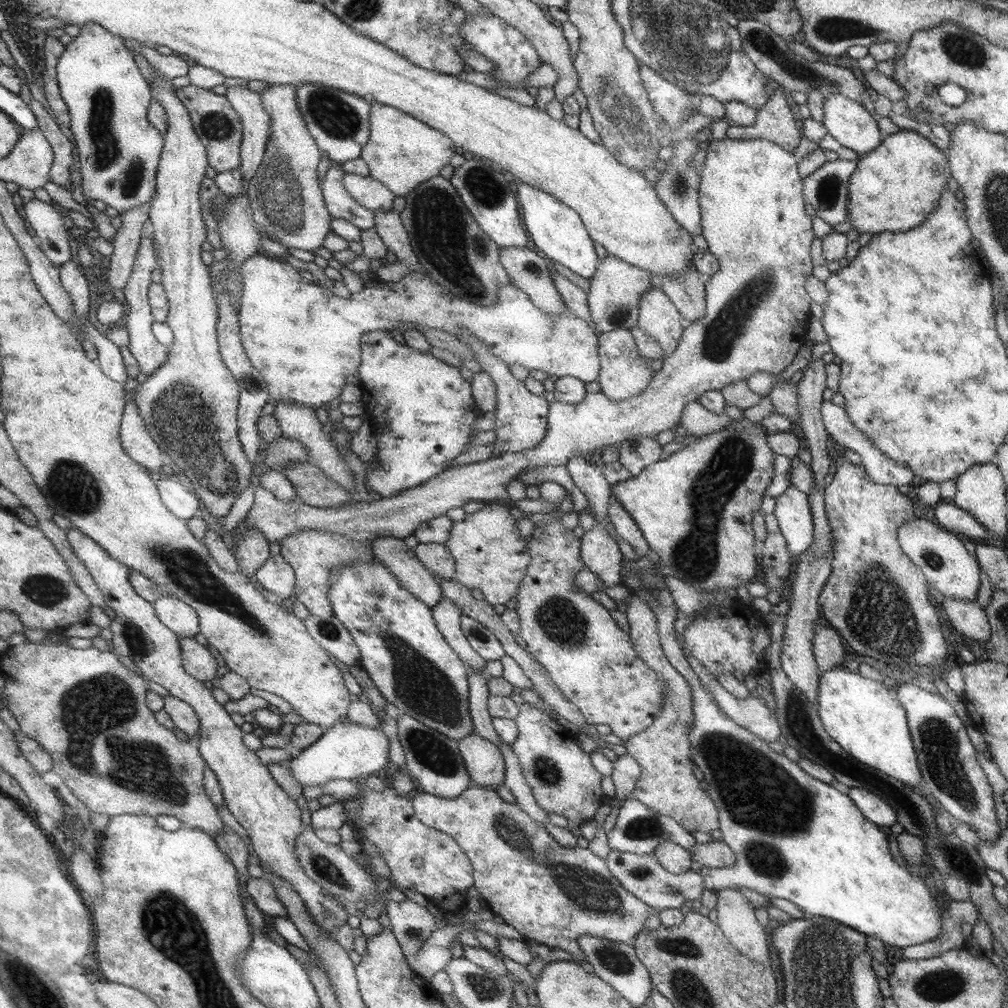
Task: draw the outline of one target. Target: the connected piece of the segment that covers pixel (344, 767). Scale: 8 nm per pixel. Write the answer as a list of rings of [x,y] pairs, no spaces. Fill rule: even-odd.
[[[335,723],[319,740],[304,748],[299,755],[290,758],[286,764],[293,777],[302,785],[324,786],[329,780],[366,780],[370,774],[382,770],[388,764],[388,737],[382,729],[361,725],[360,723]]]

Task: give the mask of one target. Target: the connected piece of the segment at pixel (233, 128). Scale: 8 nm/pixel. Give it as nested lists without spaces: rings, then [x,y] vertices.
[[[186,86],[176,89],[176,97],[180,98],[188,109],[194,122],[195,132],[207,149],[208,165],[218,173],[234,170],[240,167],[242,161],[243,123],[235,108],[224,95],[214,94],[198,86]]]

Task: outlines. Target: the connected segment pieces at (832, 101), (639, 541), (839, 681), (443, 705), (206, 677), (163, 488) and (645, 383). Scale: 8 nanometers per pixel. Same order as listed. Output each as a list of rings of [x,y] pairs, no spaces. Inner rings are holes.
[[[842,94],[824,99],[822,124],[842,146],[856,154],[866,154],[878,148],[882,142],[880,128],[872,114]]]
[[[612,493],[609,497],[608,517],[614,528],[616,528],[618,535],[632,546],[640,558],[652,555],[648,541],[644,538],[640,527],[636,525],[636,521],[632,519],[632,515],[612,496]]]
[[[846,666],[834,667],[834,669],[820,674],[818,706],[819,717],[822,719],[827,733],[855,759],[878,768],[894,778],[900,778],[900,782],[904,782],[904,784],[916,784],[922,780],[916,750],[914,750],[914,744],[912,744],[912,738],[908,732],[906,710],[900,706],[900,702],[896,702],[892,698],[892,694],[880,682],[862,678],[860,674],[852,674],[852,672],[848,672]]]
[[[376,560],[374,563],[358,562],[337,567],[330,578],[328,598],[332,602],[333,616],[350,631],[358,645],[359,664],[371,675],[388,703],[396,706],[400,714],[414,717],[414,720],[452,740],[459,741],[474,734],[468,668],[435,625],[435,618],[432,618],[432,612],[426,603],[420,602],[414,594],[404,590],[400,580]]]
[[[180,637],[180,646],[183,650],[183,666],[188,674],[212,684],[218,670],[218,664],[212,654],[204,646],[200,646],[194,637]]]
[[[176,477],[158,480],[160,494],[163,495],[164,504],[178,518],[186,521],[199,515],[199,498],[189,488],[180,483]]]
[[[628,329],[612,330],[612,332],[599,333],[599,354],[602,369],[597,379],[602,393],[608,395],[610,401],[626,400],[652,384],[654,370],[649,366],[649,359],[640,355],[634,337]]]

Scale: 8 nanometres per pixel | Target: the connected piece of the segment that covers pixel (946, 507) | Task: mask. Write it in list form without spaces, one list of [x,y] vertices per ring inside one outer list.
[[[941,503],[935,506],[934,520],[939,522],[940,526],[944,526],[946,530],[968,536],[968,539],[986,538],[990,533],[970,512],[964,511],[958,506],[952,506],[952,504]]]

